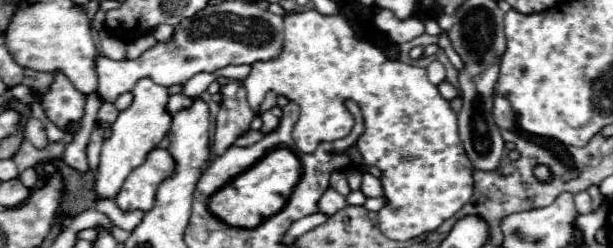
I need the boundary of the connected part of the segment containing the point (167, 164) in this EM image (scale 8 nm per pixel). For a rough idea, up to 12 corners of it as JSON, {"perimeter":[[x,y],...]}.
{"perimeter":[[153,149],[115,197],[123,211],[149,211],[175,173],[167,149]]}

